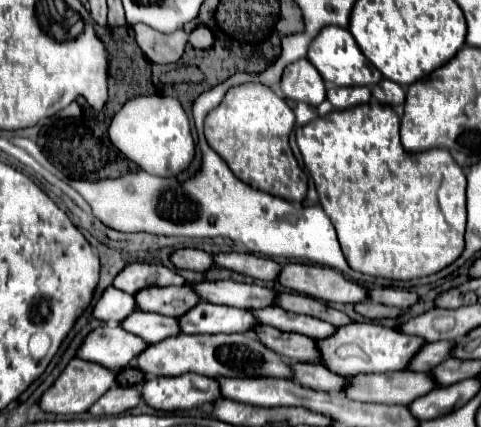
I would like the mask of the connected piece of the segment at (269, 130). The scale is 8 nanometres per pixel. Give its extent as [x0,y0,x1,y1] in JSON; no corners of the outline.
[203,82,307,202]

